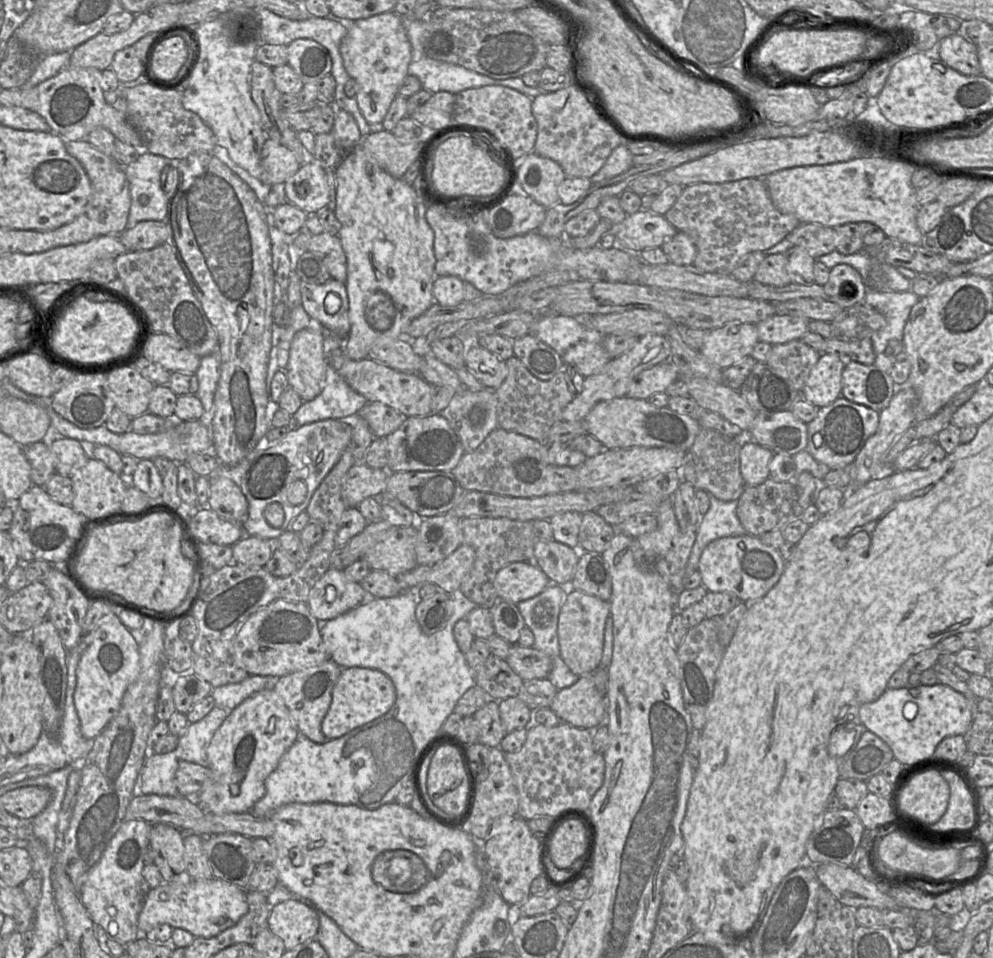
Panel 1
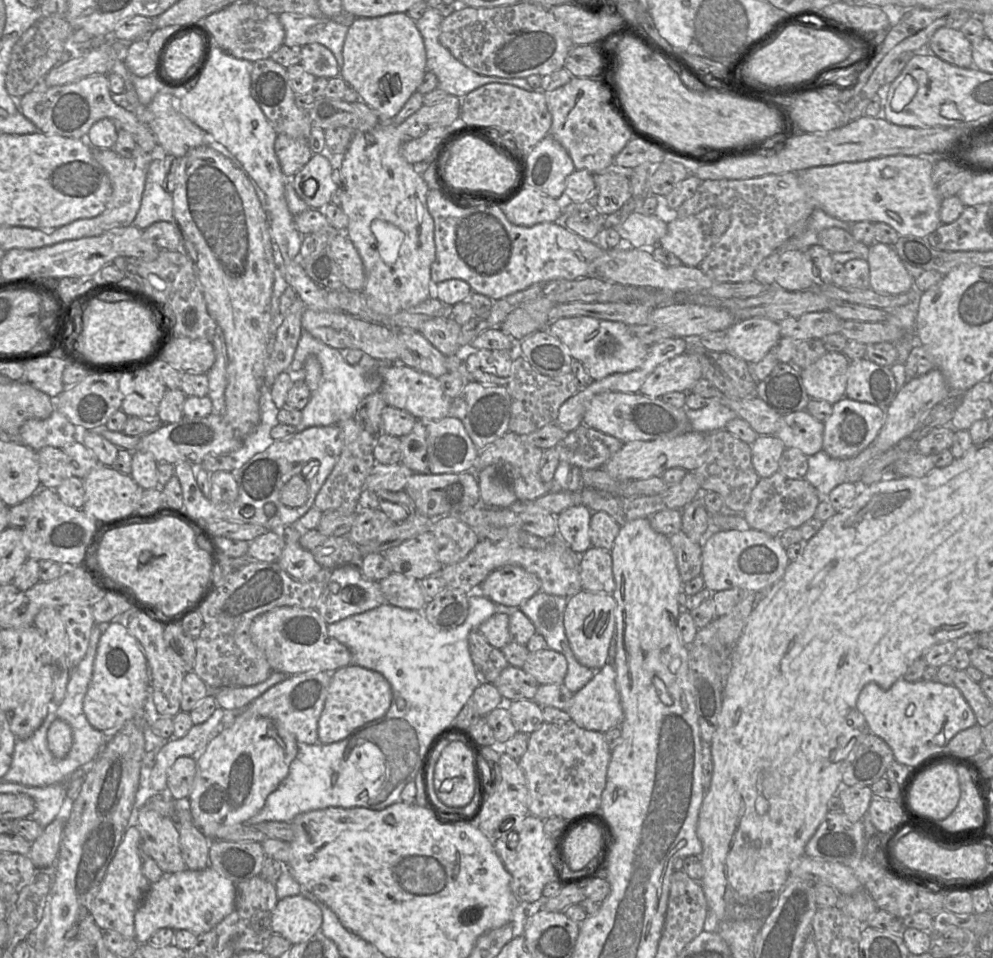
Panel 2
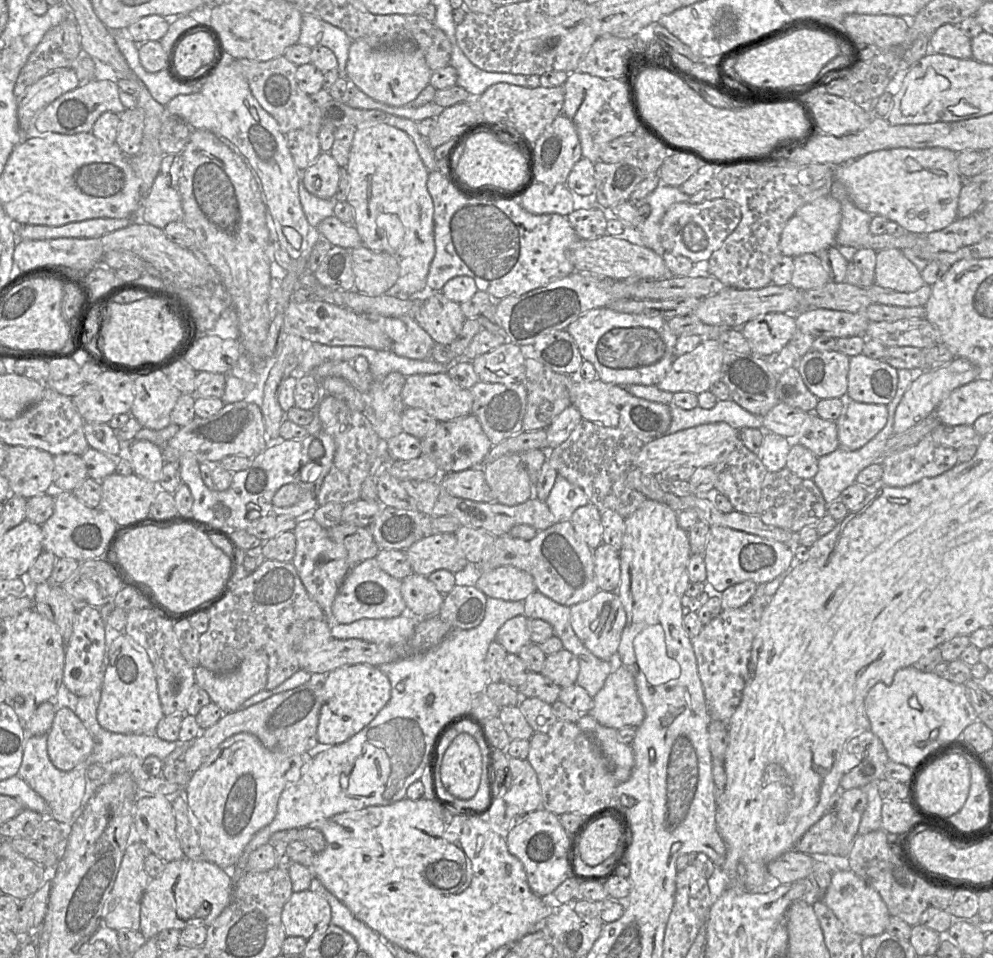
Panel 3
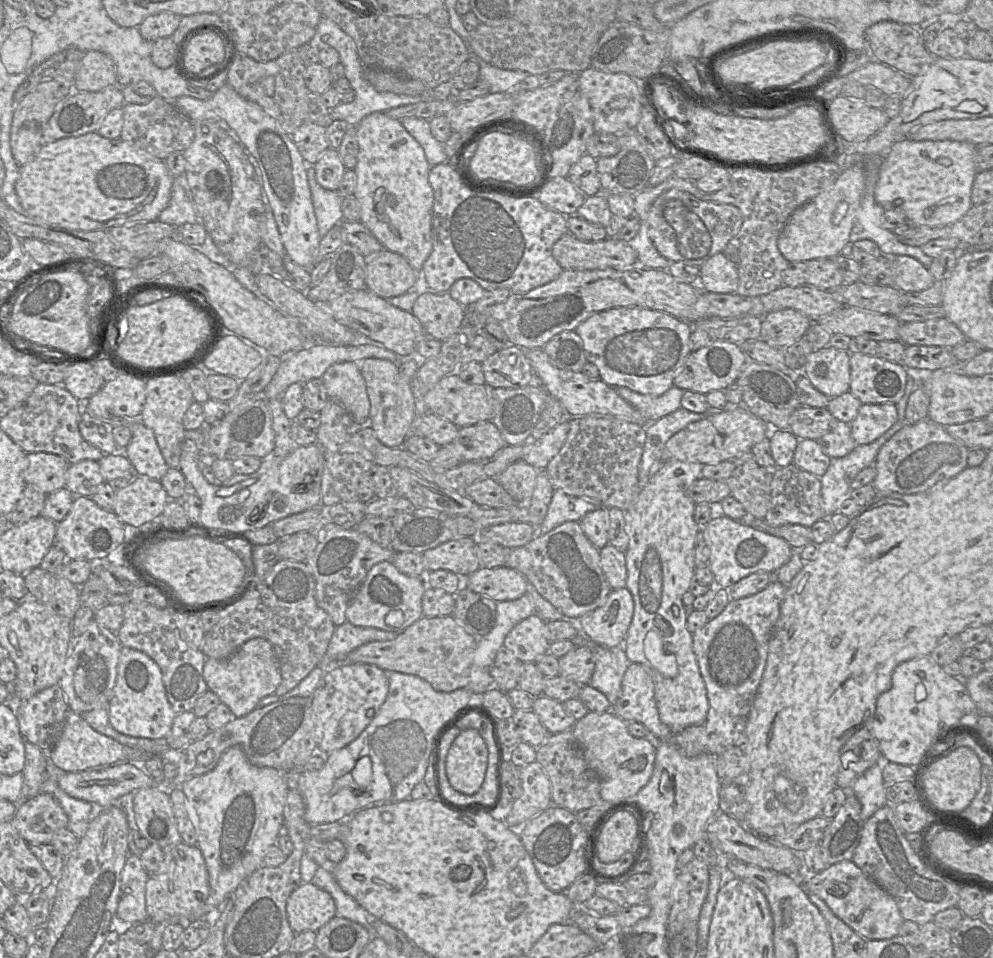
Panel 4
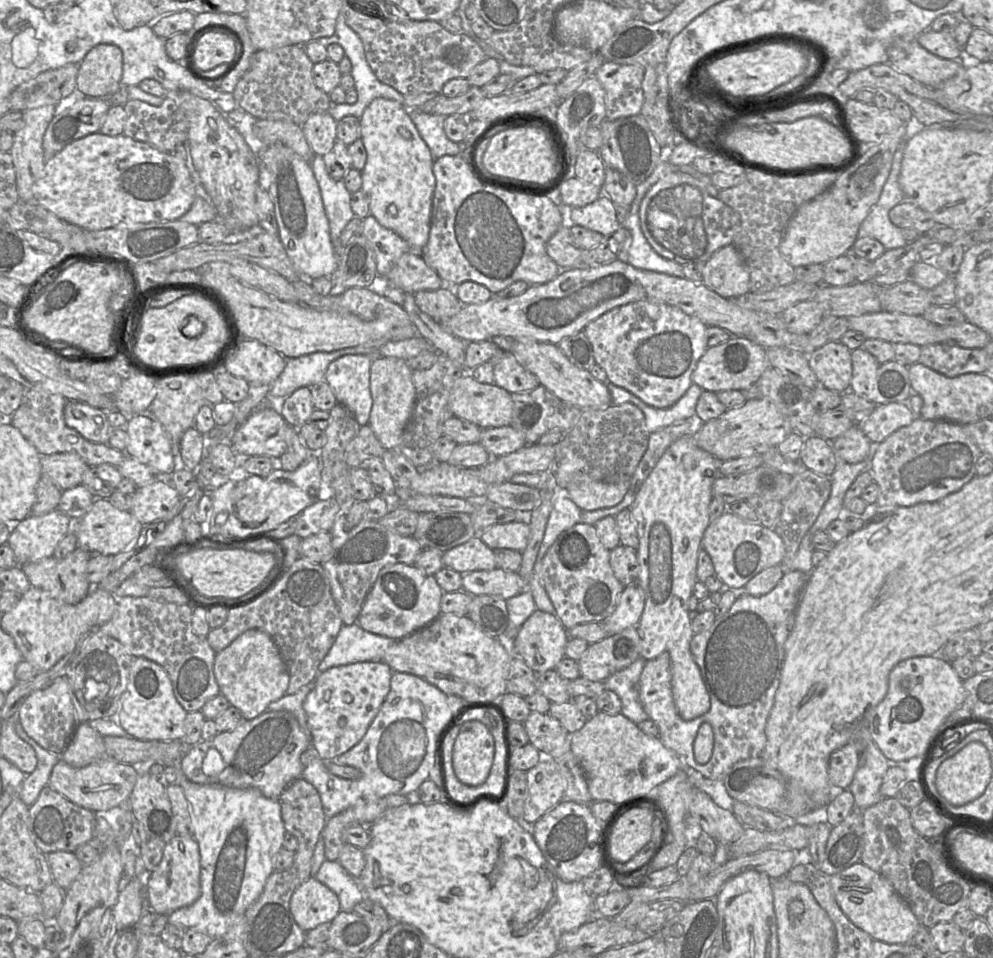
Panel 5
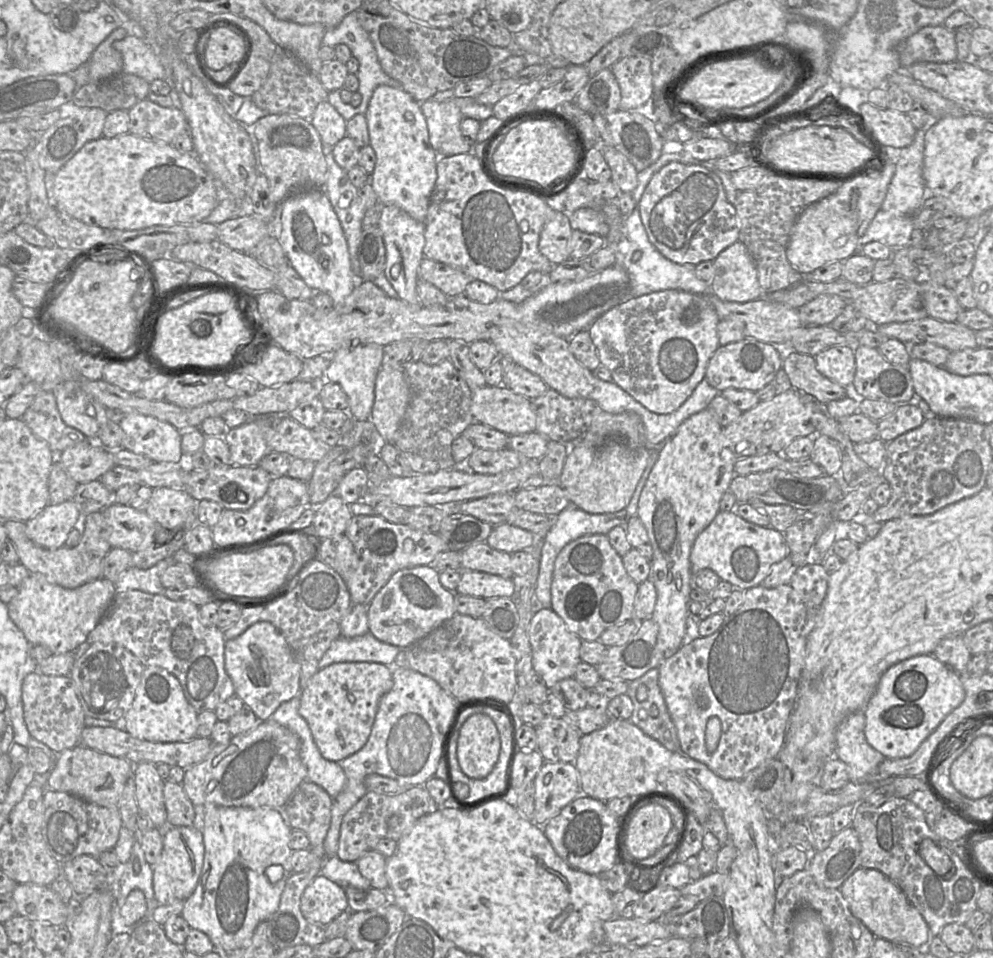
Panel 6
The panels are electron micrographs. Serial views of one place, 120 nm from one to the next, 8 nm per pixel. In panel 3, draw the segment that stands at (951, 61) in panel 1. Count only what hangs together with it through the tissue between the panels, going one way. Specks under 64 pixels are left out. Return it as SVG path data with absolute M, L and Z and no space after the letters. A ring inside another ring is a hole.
M943 24L930 36L930 51L936 54L968 59L972 56L971 38L953 24Z

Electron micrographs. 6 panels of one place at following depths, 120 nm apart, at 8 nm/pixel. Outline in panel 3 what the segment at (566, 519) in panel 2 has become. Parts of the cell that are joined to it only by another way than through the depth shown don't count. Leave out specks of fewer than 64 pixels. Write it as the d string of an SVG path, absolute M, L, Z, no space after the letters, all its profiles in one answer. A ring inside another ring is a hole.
M589 503L577 508L570 519L579 537L590 547L596 549L603 543L601 512Z

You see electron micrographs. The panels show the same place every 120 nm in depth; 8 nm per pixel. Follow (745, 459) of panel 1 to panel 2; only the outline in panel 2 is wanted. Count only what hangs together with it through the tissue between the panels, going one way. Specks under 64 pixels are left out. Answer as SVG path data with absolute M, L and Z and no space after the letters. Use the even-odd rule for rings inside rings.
M762 435L750 445L752 465L760 478L768 478L779 470L779 460L786 449L775 435Z

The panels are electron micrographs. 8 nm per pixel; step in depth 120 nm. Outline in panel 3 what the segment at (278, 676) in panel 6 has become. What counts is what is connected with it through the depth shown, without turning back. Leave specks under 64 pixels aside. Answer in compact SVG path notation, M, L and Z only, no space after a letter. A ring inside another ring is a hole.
M263 650L256 651L247 656L235 671L228 674L217 675L201 665L195 668L196 684L208 693L211 701L218 705L224 713L238 711L247 699L265 690L267 676L268 656Z

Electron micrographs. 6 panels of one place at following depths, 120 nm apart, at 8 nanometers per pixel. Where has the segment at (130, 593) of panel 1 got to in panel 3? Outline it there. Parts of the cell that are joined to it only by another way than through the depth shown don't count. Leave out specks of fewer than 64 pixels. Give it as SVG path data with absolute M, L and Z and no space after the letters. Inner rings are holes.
M175 522L164 527L144 526L128 530L116 537L110 547L112 562L130 580L141 583L149 595L171 612L182 612L210 600L230 579L230 558L194 527Z

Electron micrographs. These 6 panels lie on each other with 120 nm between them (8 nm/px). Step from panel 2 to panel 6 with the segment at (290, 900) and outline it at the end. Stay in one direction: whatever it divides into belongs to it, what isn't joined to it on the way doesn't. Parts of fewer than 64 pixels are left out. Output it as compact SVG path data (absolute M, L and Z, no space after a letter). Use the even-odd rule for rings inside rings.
M318 874L305 888L300 909L310 923L327 926L338 915L348 910L348 899L343 887Z

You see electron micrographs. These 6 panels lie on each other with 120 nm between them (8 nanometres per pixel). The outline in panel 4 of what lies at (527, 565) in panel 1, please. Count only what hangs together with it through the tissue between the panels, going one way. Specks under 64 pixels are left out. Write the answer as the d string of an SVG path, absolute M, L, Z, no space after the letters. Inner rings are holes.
M501 566L479 568L468 576L467 588L493 601L512 601L527 591L527 579L517 570Z

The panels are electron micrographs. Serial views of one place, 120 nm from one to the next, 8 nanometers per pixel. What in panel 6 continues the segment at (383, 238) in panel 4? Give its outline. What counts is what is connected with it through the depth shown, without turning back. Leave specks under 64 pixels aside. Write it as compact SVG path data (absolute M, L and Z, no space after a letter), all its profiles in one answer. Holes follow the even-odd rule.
M379 85L369 101L365 118L376 164L369 182L379 202L396 205L412 218L425 222L430 196L437 179L439 155L429 142L425 116L417 102L402 88Z

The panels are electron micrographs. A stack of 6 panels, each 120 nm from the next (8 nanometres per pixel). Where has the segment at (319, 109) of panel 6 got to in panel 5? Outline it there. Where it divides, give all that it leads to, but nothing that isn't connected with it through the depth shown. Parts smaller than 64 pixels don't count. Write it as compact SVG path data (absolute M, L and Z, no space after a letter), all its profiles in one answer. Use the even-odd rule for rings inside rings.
M316 113L303 123L302 130L314 155L327 154L337 141L337 121L328 113Z

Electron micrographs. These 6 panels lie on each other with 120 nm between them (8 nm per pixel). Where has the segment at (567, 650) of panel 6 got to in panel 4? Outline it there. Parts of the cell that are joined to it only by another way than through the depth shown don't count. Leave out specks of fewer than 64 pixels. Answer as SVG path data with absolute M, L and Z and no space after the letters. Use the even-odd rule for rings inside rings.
M533 614L519 622L505 637L503 647L521 662L535 663L549 653L547 621Z

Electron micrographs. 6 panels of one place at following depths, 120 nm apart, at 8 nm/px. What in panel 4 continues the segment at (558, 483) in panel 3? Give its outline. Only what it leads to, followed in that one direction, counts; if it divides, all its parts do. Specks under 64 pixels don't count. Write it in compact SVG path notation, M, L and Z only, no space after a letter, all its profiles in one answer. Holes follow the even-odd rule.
M555 489L546 516L539 529L539 536L550 532L564 522L579 522L588 512L600 508L603 507L594 505L583 498L568 495L561 489Z

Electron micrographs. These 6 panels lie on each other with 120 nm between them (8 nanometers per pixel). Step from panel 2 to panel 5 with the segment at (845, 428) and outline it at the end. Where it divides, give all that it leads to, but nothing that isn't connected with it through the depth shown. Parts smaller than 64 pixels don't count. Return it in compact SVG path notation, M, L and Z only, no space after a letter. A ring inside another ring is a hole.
M904 403L877 405L862 423L857 424L874 444L882 443L898 429L908 426L916 415Z

